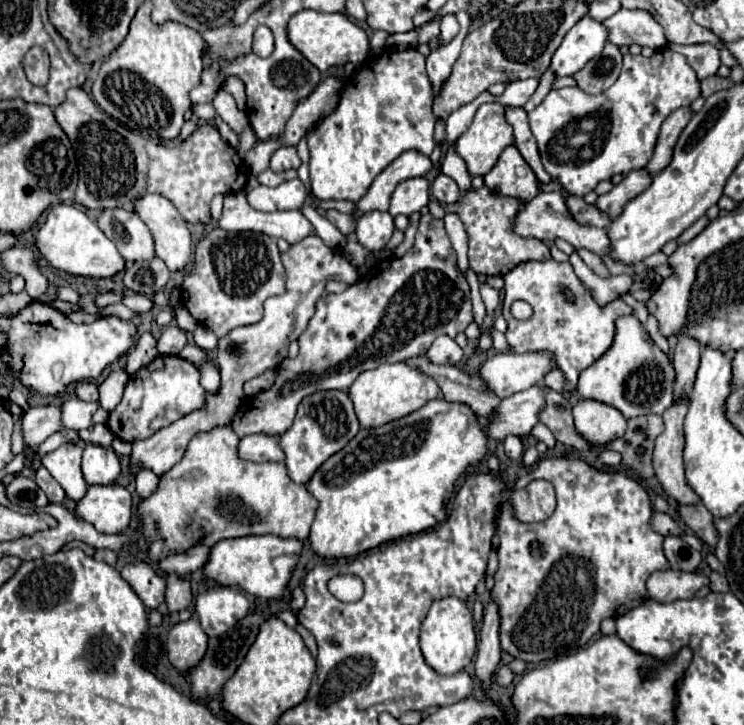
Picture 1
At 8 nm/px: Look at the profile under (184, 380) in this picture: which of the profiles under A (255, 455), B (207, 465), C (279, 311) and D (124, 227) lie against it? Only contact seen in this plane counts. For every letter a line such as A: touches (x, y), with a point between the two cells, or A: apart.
A: apart
B: apart
C: touches (173, 421)
D: apart

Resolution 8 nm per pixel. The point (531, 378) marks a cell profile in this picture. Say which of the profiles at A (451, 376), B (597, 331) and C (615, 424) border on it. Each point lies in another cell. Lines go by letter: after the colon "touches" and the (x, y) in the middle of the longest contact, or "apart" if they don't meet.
A: touches (488, 389)
B: touches (535, 351)
C: apart

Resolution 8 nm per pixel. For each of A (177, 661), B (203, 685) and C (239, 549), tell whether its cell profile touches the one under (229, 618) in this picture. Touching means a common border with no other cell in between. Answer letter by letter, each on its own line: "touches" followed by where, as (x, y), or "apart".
A: touches (200, 625)
B: touches (231, 627)
C: touches (232, 587)

